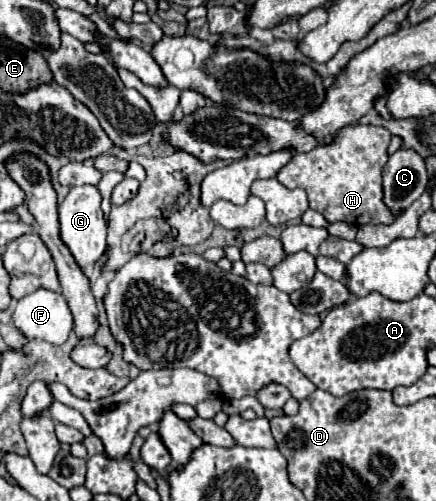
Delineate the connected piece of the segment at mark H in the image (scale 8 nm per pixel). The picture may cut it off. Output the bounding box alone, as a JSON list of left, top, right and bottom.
[276,125,394,225]

